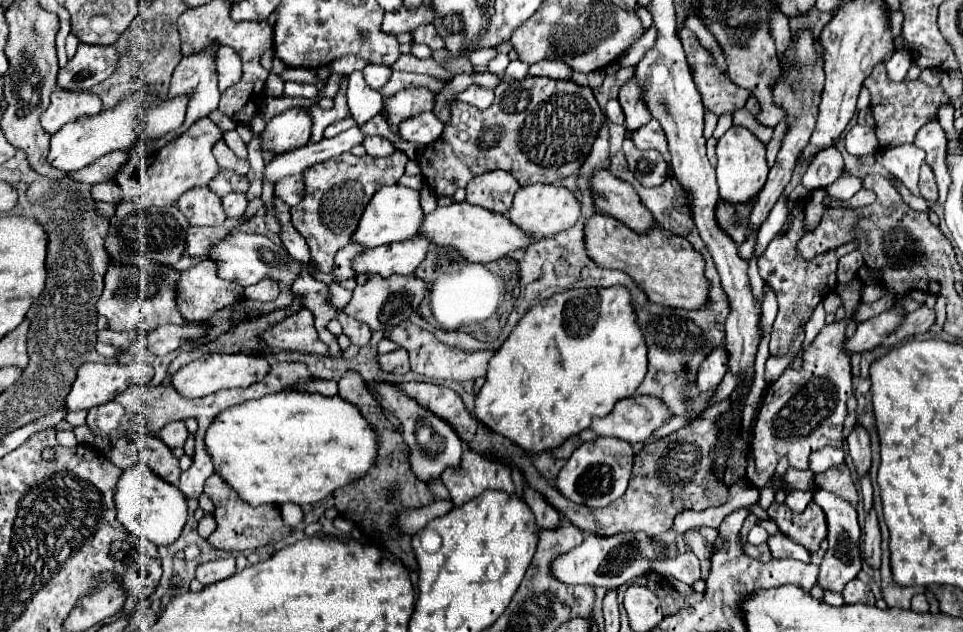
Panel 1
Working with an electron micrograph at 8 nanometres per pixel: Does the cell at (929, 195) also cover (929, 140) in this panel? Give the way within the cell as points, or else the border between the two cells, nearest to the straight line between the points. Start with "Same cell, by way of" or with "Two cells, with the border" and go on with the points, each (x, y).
Two cells, with the border (926, 163), (931, 167), (932, 173), (935, 175), (936, 185), (938, 188), (938, 198), (936, 199), (936, 204)

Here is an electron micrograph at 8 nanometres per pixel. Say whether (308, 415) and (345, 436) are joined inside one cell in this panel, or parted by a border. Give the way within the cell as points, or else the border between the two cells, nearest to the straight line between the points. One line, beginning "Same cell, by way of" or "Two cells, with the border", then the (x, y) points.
Same cell, by way of (327, 420)

